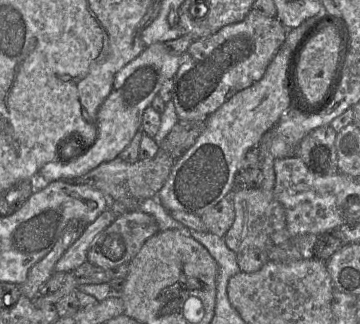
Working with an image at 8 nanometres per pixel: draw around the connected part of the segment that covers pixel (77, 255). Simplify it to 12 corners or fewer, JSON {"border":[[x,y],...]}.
{"border":[[109,206],[57,261],[72,272],[86,261],[95,238],[117,218]]}

